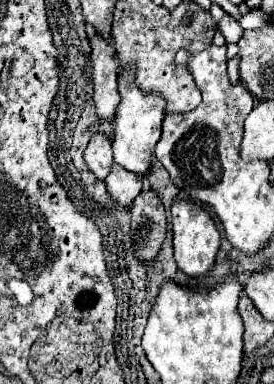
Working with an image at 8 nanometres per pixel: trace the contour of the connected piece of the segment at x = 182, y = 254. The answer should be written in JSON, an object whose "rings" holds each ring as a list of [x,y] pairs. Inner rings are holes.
{"rings":[[[175,202],[171,206],[171,224],[173,224],[173,250],[175,262],[181,272],[189,278],[203,280],[215,266],[215,256],[219,250],[219,232],[209,212],[195,202]]]}

